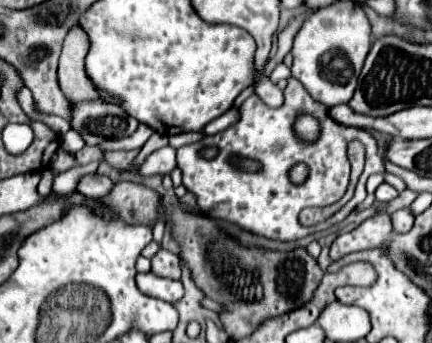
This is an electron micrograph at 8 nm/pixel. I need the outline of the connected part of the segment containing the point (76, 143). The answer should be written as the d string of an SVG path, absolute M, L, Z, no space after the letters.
M70 129L68 133L62 135L62 145L66 145L66 149L70 149L70 153L76 153L78 149L84 147L84 139L82 139L82 135L78 131Z

